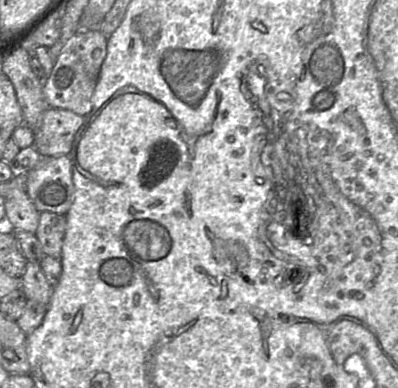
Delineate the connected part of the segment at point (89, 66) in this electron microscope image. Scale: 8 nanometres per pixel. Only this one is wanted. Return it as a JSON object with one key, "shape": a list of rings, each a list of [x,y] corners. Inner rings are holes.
{"shape":[[[98,29],[79,30],[57,57],[43,86],[50,107],[62,108],[86,116],[92,110],[92,97],[107,54],[107,36]]]}

